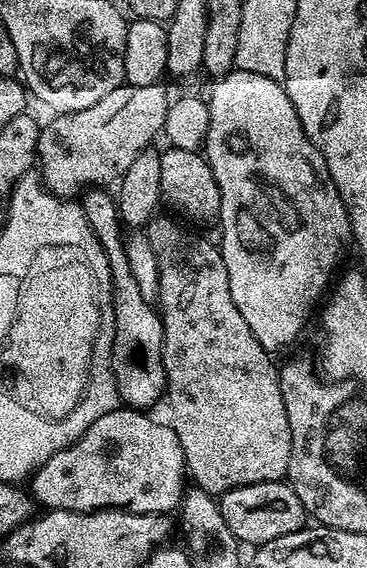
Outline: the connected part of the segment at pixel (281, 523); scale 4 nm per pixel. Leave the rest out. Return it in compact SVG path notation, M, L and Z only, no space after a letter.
M272 480L255 482L251 486L239 486L222 494L219 503L223 522L227 522L227 530L231 530L231 534L235 534L235 538L242 545L260 546L275 538L283 538L283 534L299 532L307 524L303 502L299 502L293 485L288 482Z

